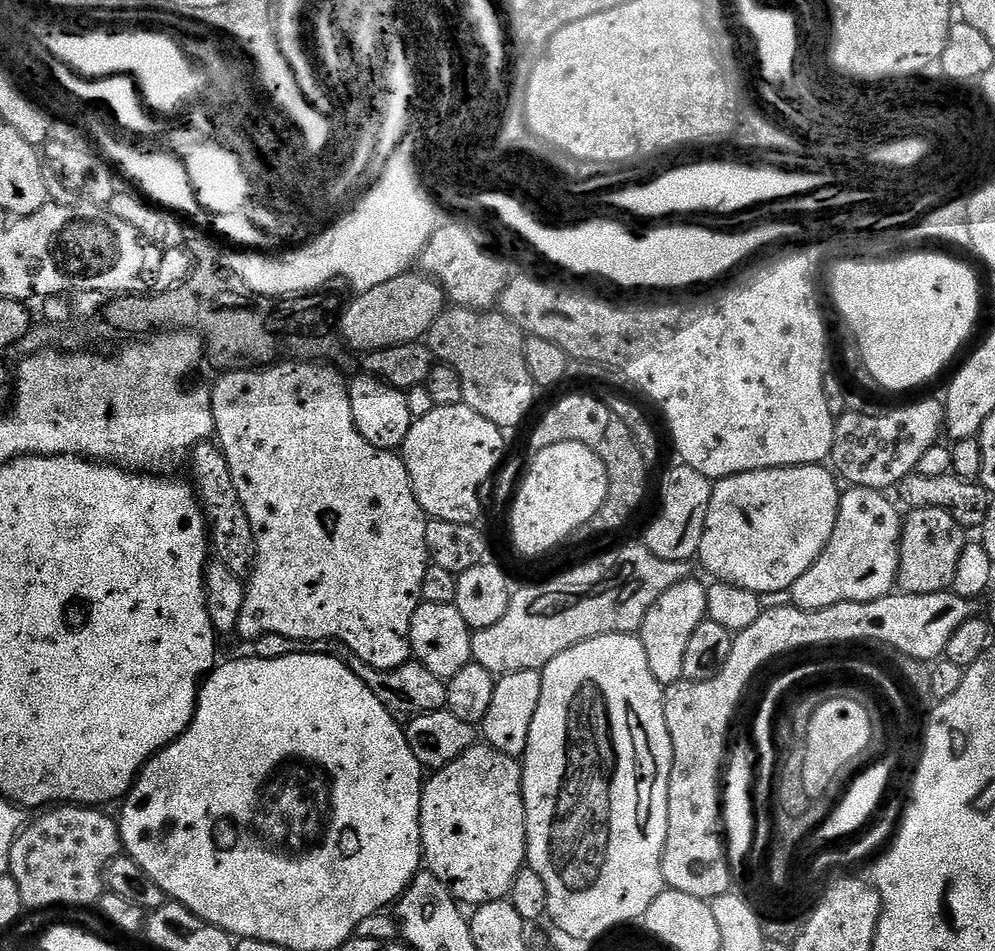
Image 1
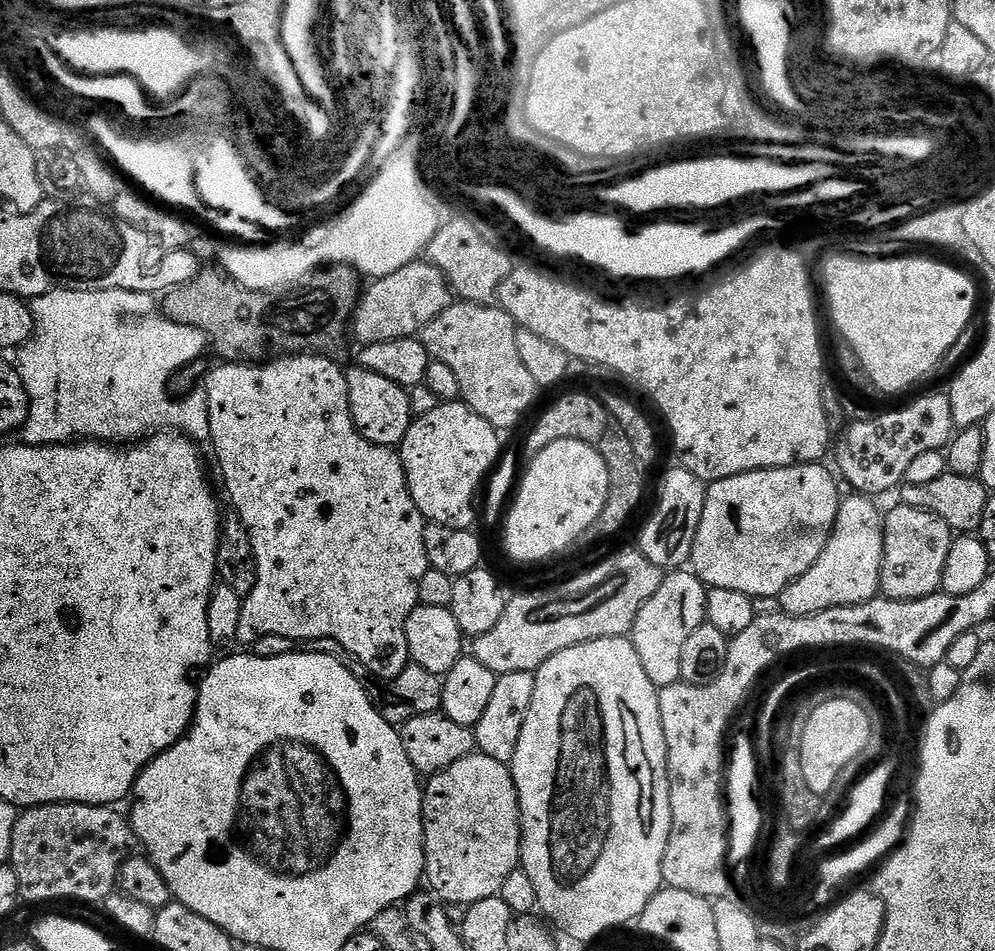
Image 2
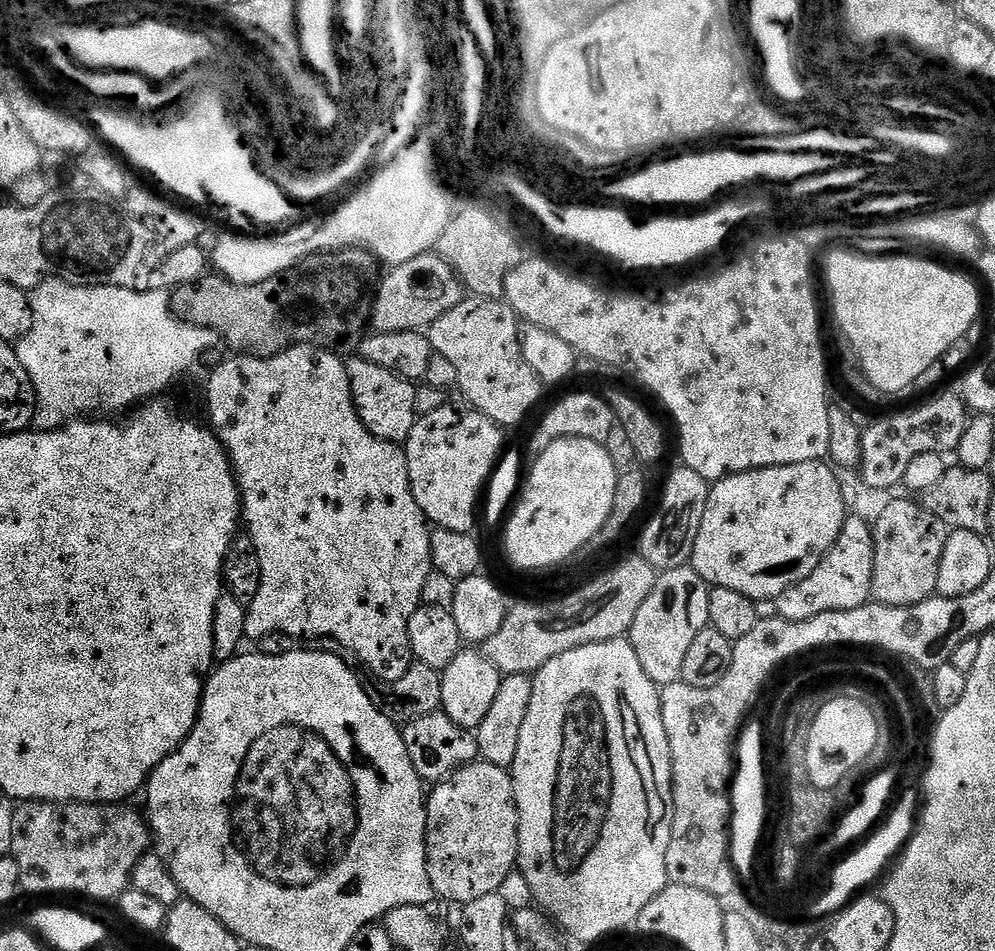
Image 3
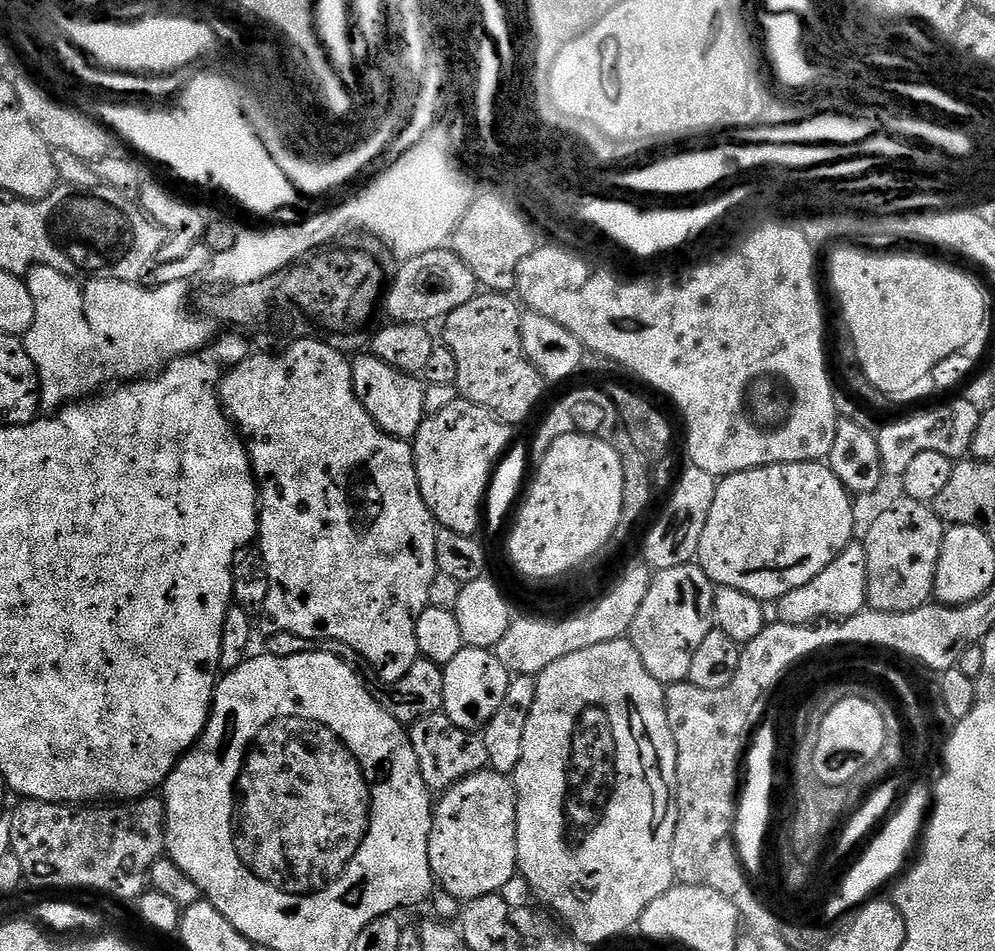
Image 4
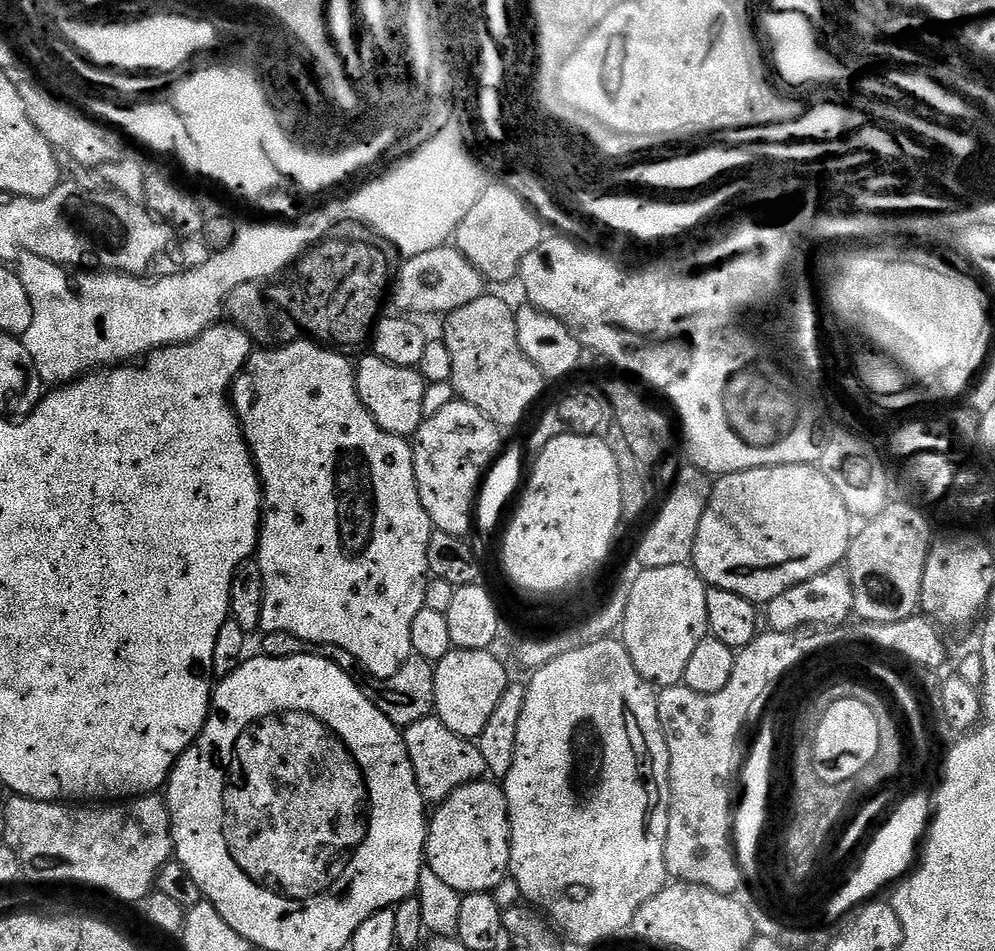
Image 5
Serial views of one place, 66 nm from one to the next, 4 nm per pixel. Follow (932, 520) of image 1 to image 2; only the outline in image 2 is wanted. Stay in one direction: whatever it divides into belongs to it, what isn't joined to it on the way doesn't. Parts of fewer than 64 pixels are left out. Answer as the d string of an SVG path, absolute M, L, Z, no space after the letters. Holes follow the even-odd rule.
M904 502L901 508L892 513L889 511L884 517L884 566L880 592L889 600L921 600L941 591L953 539L948 521L923 506Z

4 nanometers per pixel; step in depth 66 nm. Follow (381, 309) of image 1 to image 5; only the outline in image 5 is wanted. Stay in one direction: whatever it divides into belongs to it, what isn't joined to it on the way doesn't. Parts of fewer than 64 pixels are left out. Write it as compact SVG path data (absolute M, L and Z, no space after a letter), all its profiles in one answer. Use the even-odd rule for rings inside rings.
M445 246L430 250L426 254L408 257L408 261L402 266L394 281L394 290L395 287L396 304L400 307L397 309L401 313L416 314L412 312L421 312L424 316L432 316L435 312L441 312L441 314L453 312L462 306L466 306L472 300L476 300L479 296L485 295L486 281L480 275L480 271L461 252L456 251L455 247Z

